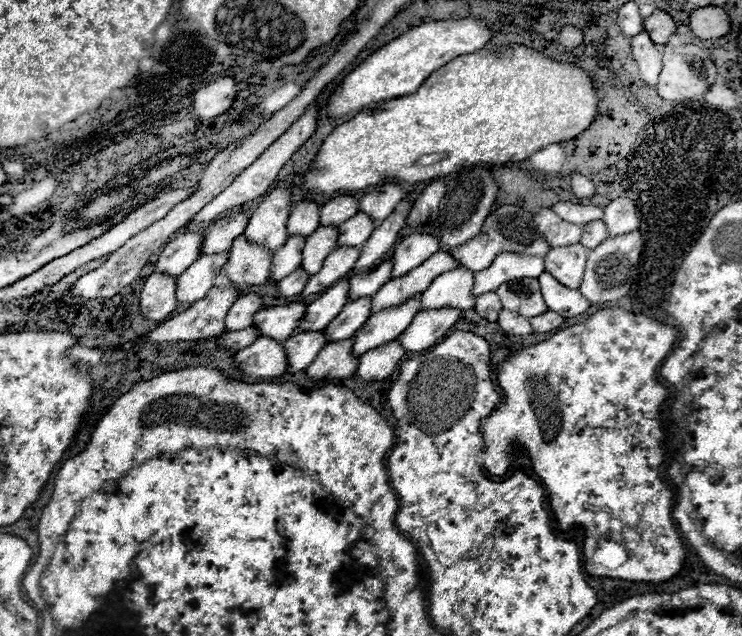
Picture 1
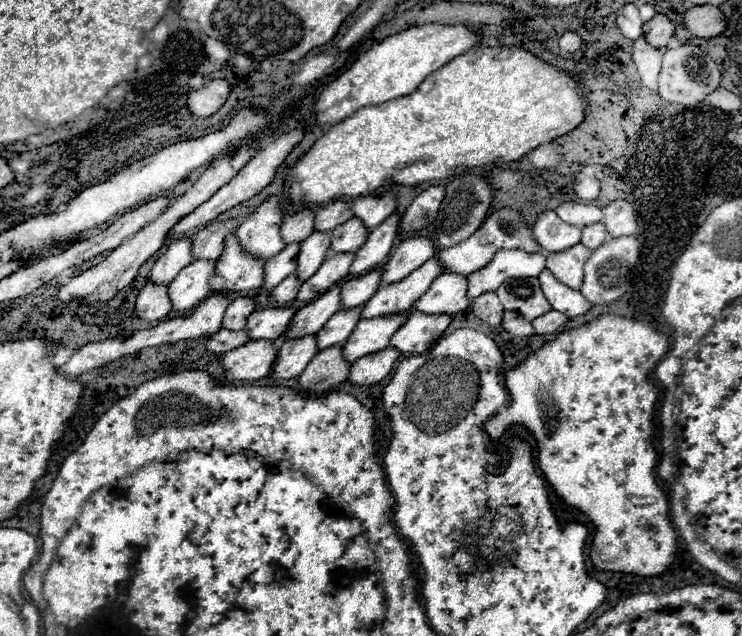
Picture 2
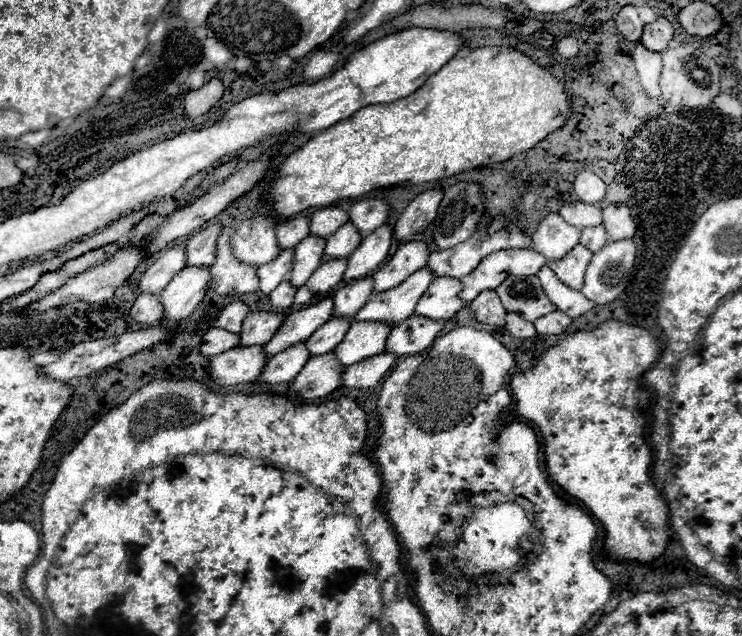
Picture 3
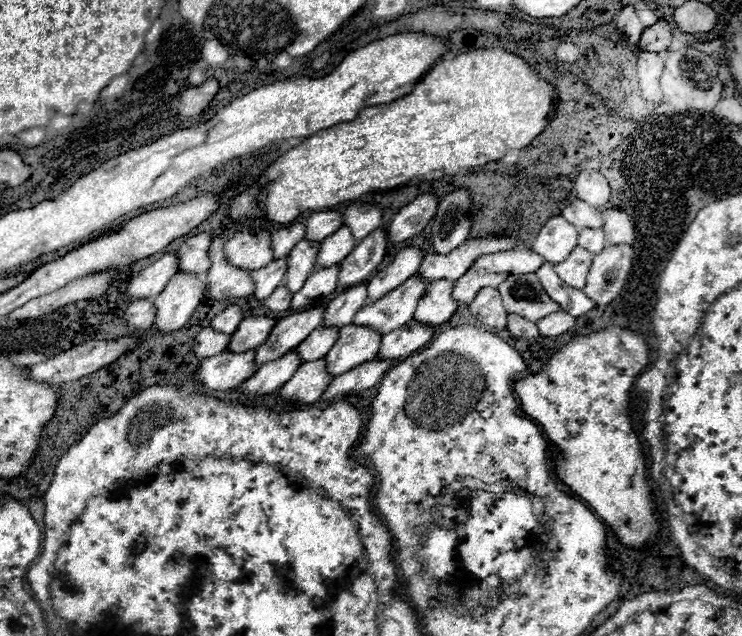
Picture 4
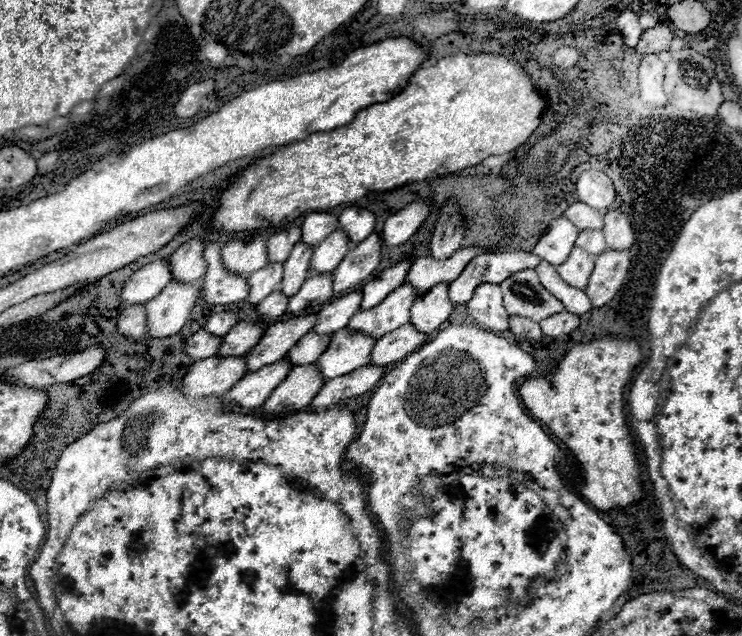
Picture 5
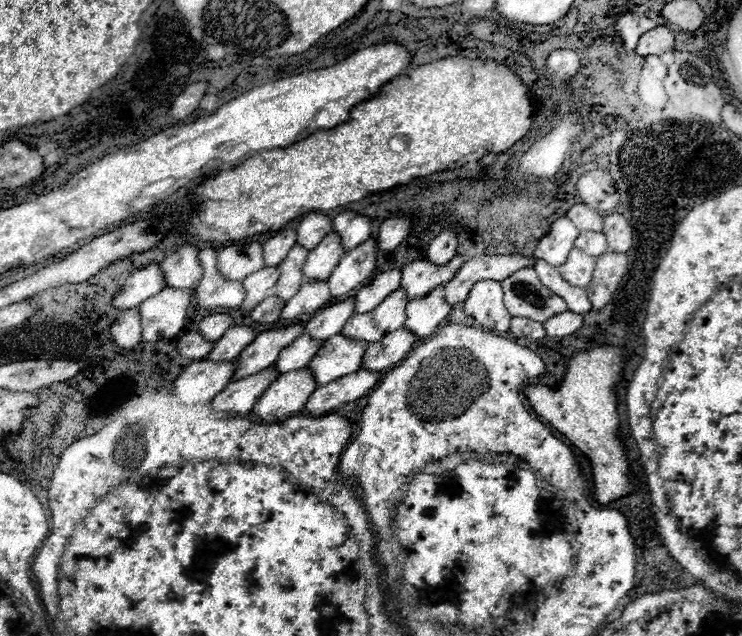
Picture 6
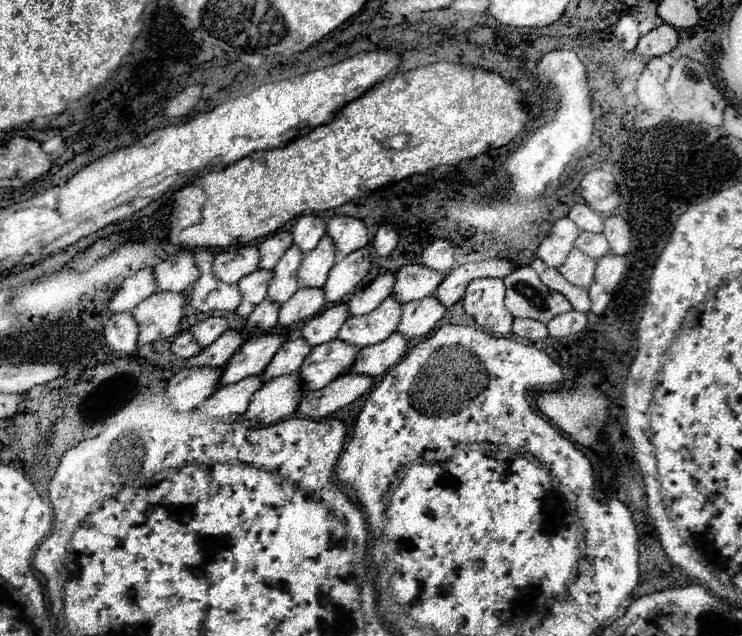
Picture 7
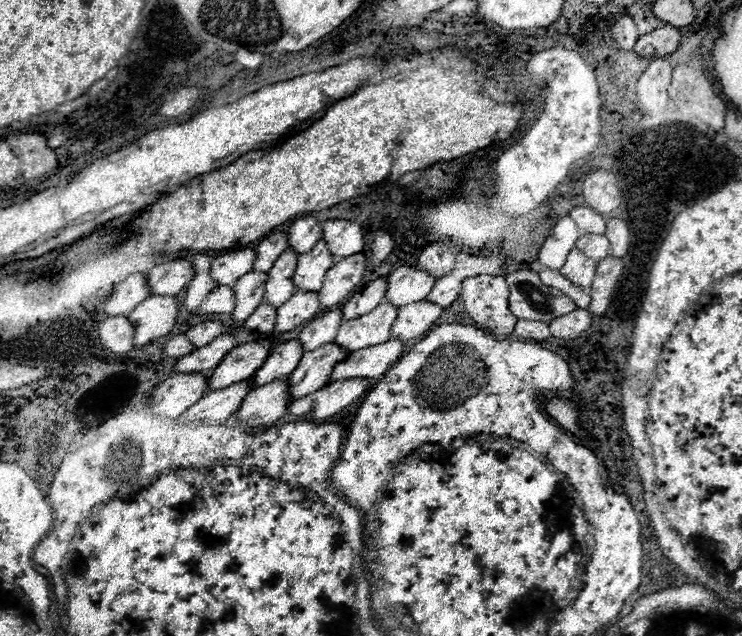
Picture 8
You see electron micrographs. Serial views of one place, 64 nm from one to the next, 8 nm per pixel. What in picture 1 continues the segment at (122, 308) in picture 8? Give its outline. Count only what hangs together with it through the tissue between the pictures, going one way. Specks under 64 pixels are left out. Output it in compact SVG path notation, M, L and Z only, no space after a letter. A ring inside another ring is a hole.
M186 232L176 236L162 250L156 262L156 270L174 276L182 274L190 264L194 264L202 256L202 244L204 244L204 232Z

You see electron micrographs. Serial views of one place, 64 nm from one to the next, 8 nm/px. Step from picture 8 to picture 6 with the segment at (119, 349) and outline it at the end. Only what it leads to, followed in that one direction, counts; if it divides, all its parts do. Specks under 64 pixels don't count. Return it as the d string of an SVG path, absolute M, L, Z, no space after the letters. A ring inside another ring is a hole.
M128 308L126 312L120 312L116 316L116 322L110 328L110 334L114 342L120 348L134 348L142 340L142 320L138 308Z

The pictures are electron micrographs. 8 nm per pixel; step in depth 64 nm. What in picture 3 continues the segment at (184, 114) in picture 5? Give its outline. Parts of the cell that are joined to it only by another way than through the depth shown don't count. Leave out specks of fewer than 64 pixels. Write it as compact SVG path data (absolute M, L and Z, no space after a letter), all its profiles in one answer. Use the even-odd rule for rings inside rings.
M212 78L204 88L200 90L192 90L186 94L184 98L184 110L188 116L202 116L206 112L210 112L220 98L224 96L224 84L216 78Z

